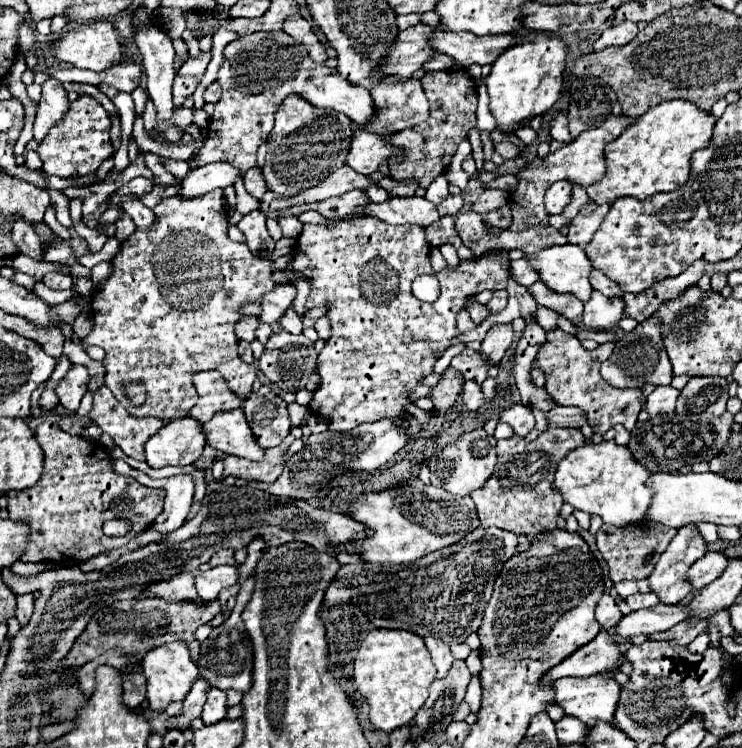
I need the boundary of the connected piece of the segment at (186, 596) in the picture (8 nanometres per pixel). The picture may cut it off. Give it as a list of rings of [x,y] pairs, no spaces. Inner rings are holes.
[[[176,574],[172,578],[166,578],[164,582],[154,582],[138,594],[138,598],[150,598],[150,596],[168,602],[194,602],[196,606],[204,606],[202,598],[194,590],[192,574]]]

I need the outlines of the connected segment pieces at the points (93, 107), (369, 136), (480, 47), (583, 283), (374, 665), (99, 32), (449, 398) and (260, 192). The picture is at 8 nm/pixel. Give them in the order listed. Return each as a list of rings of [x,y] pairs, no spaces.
[[[80,96],[78,100],[70,102],[70,108],[64,118],[52,126],[52,132],[48,132],[48,136],[38,146],[38,156],[44,162],[42,170],[50,176],[76,178],[74,186],[94,184],[98,180],[96,170],[104,160],[114,154],[110,142],[110,126],[110,114],[92,96]]]
[[[356,130],[350,142],[350,152],[346,156],[346,166],[356,170],[358,174],[370,176],[378,170],[378,166],[392,156],[392,146],[386,142],[388,136],[378,136],[366,130]]]
[[[436,30],[430,38],[430,46],[436,52],[450,56],[460,66],[468,68],[472,64],[492,64],[498,54],[516,42],[514,34],[496,36],[476,36],[472,32],[446,32]]]
[[[552,246],[536,254],[528,254],[528,262],[550,290],[574,294],[582,302],[590,298],[592,286],[588,282],[588,274],[592,270],[592,262],[588,262],[588,256],[580,246]]]
[[[386,628],[370,630],[354,662],[354,682],[370,706],[370,722],[384,732],[392,732],[414,720],[416,712],[428,698],[428,686],[434,678],[436,668],[430,660],[428,648],[424,646],[424,640],[412,632]]]
[[[106,20],[68,30],[52,42],[52,48],[58,60],[96,72],[114,66],[122,58],[120,34]]]
[[[448,368],[442,374],[442,380],[436,386],[432,386],[432,390],[430,390],[430,398],[434,402],[436,414],[444,414],[444,412],[448,412],[454,406],[456,396],[462,390],[462,384],[464,384],[464,380],[462,380],[460,372]]]
[[[255,166],[244,174],[244,186],[246,191],[253,197],[261,200],[265,192],[268,190],[260,169]]]

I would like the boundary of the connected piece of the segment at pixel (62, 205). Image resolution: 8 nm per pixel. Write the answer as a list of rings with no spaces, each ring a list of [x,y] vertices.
[[[54,190],[54,200],[52,200],[52,206],[56,210],[56,218],[62,226],[70,228],[72,226],[72,218],[70,218],[70,212],[68,212],[68,204],[70,200],[60,192],[60,190]]]

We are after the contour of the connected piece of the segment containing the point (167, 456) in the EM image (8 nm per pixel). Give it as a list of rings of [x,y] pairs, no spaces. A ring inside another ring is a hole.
[[[178,418],[160,428],[146,442],[146,464],[150,468],[164,466],[190,466],[194,464],[206,446],[206,438],[200,422],[194,418]]]

